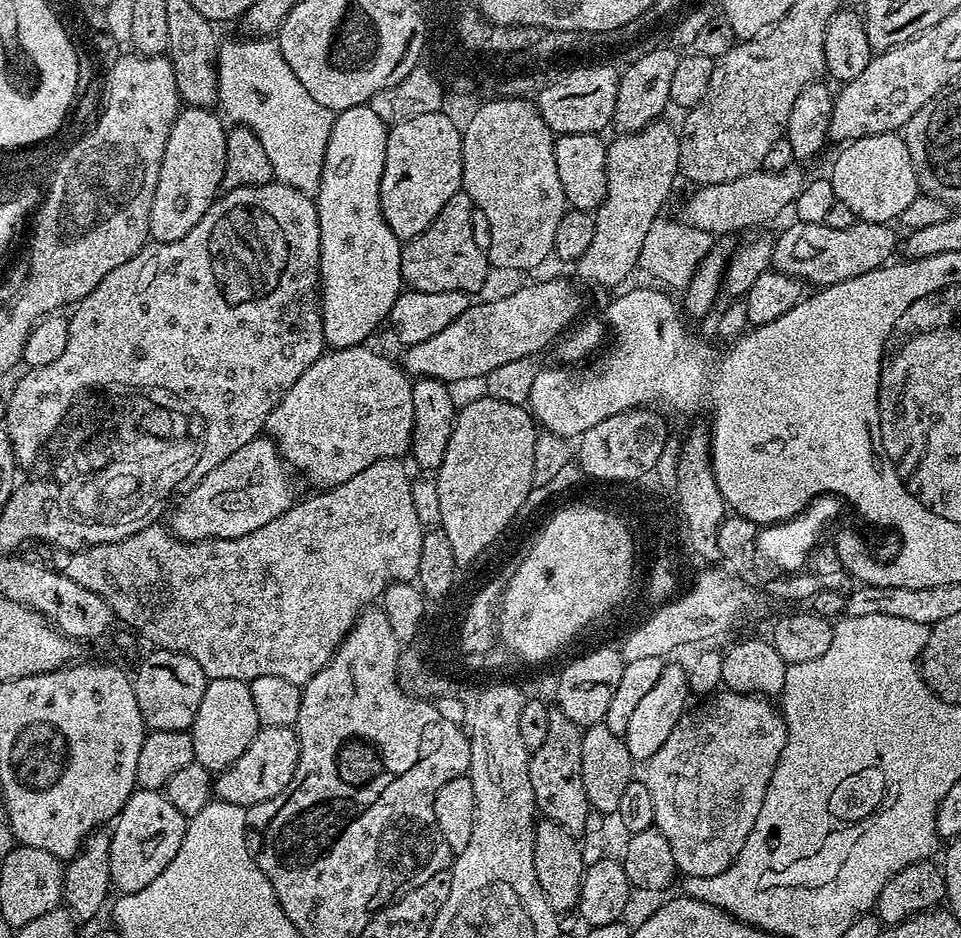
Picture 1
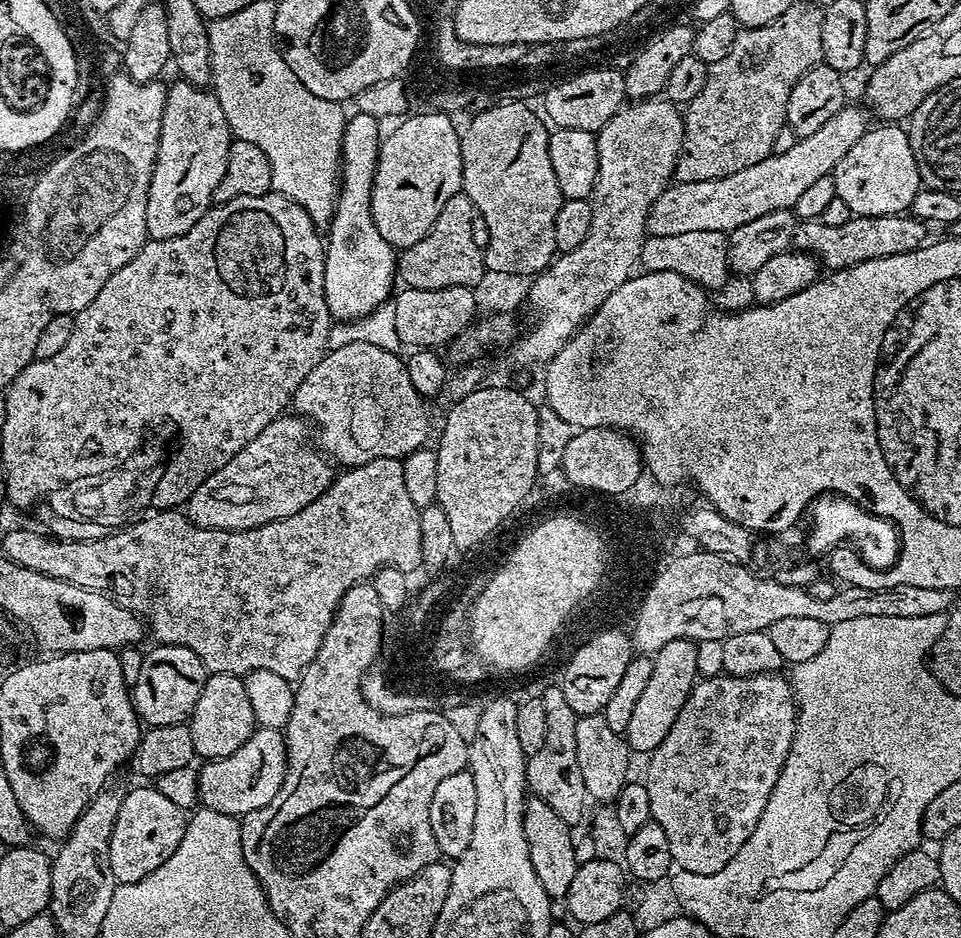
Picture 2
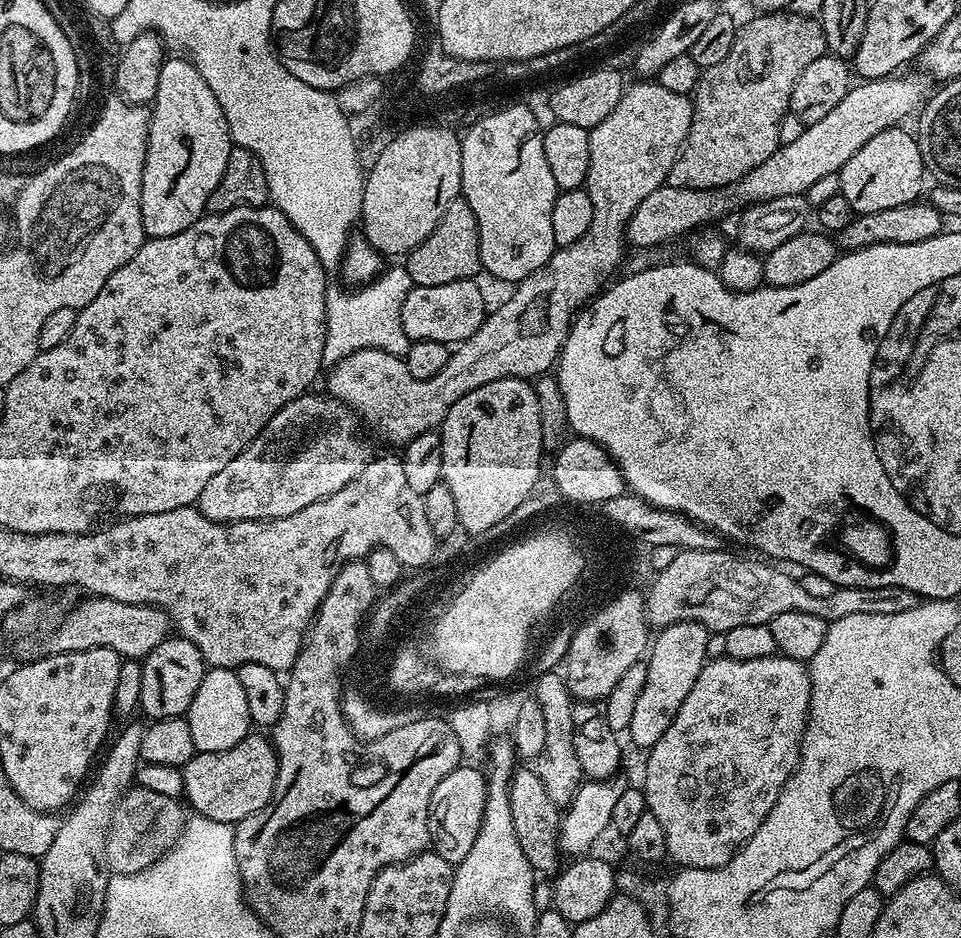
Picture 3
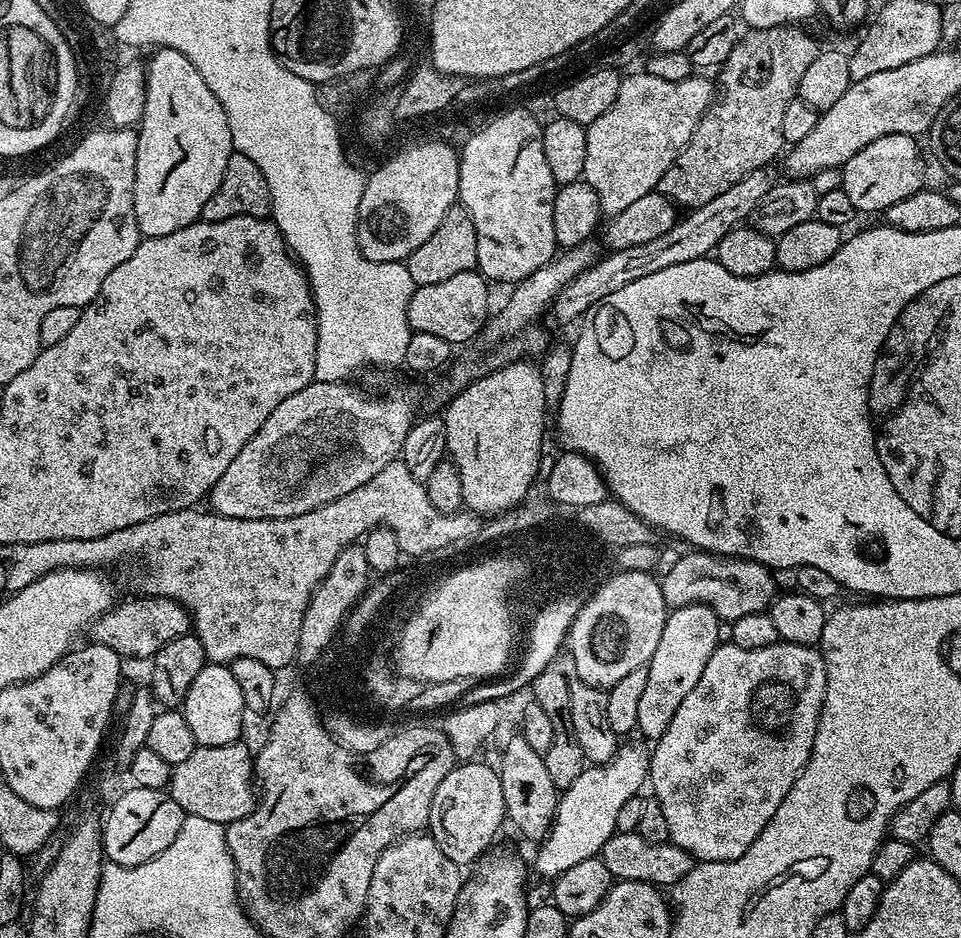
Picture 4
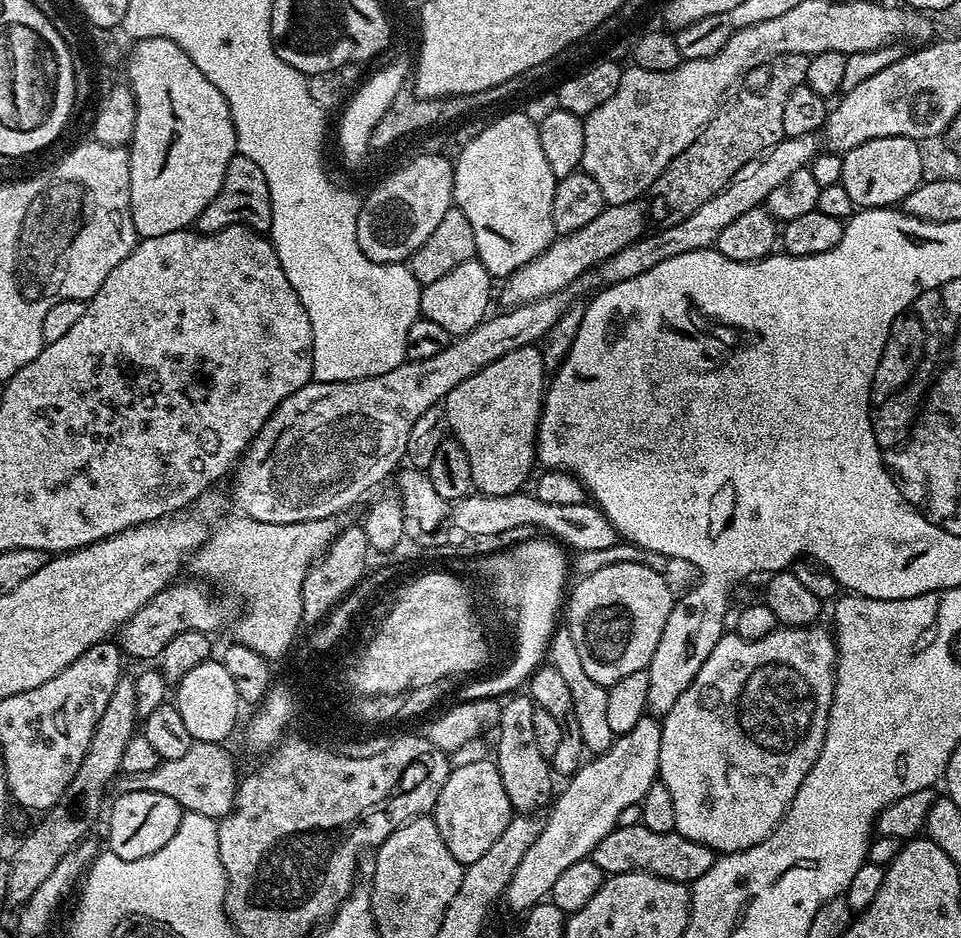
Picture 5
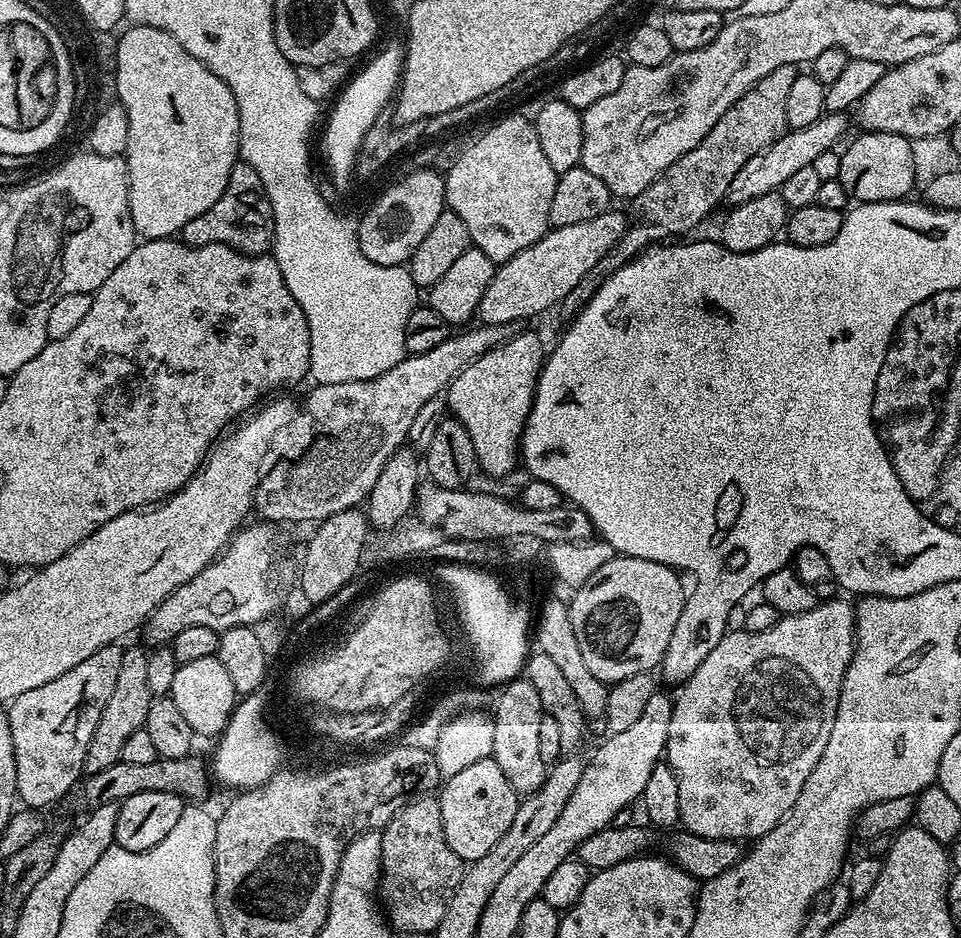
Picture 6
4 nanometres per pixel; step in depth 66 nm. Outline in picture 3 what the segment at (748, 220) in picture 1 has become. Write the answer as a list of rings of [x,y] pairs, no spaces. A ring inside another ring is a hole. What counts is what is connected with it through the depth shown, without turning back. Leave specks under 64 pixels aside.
[[[893,74],[883,80],[864,80],[860,85],[849,87],[846,98],[830,110],[830,114],[818,122],[807,125],[795,142],[781,144],[762,166],[754,166],[736,184],[727,188],[675,188],[665,183],[664,187],[654,190],[638,204],[638,210],[628,220],[626,240],[636,250],[656,248],[675,236],[682,236],[691,228],[700,228],[711,220],[727,214],[731,208],[760,204],[764,201],[780,199],[782,195],[800,195],[807,193],[818,178],[826,174],[837,174],[874,134],[882,130],[903,125],[907,116],[915,117],[923,109],[930,88],[924,85],[925,77]]]

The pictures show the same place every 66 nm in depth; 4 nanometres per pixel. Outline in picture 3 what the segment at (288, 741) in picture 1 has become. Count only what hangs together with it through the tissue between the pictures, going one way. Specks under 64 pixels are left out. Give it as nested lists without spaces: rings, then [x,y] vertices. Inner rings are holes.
[[[250,734],[238,742],[238,746],[230,746],[230,750],[197,752],[182,769],[183,799],[195,815],[214,818],[214,822],[226,822],[234,826],[270,802],[279,765],[276,749],[271,739],[264,734]]]

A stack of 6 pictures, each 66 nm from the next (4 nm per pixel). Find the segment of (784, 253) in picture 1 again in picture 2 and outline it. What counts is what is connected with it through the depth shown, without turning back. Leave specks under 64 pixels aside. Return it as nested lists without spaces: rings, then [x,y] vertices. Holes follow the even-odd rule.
[[[911,214],[885,216],[854,216],[842,226],[826,226],[820,219],[800,220],[793,231],[791,247],[797,252],[809,252],[825,269],[853,268],[874,258],[890,258],[921,247],[929,239],[929,225]]]

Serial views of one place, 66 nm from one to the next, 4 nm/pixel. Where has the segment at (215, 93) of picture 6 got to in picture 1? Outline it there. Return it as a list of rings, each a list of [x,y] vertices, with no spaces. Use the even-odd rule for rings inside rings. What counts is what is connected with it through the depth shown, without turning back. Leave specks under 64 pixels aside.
[[[184,106],[181,107],[180,113],[176,115],[176,121],[170,130],[170,138],[166,138],[166,154],[162,154],[162,170],[158,174],[158,186],[154,190],[154,202],[150,206],[150,218],[148,219],[148,235],[157,244],[174,242],[178,238],[190,234],[192,227],[202,218],[202,214],[206,214],[206,210],[212,205],[212,201],[217,199],[218,193],[221,191],[220,183],[222,182],[222,174],[226,166],[226,138],[228,134],[225,121],[219,115],[216,117],[214,113],[215,111],[207,108],[190,108]]]

